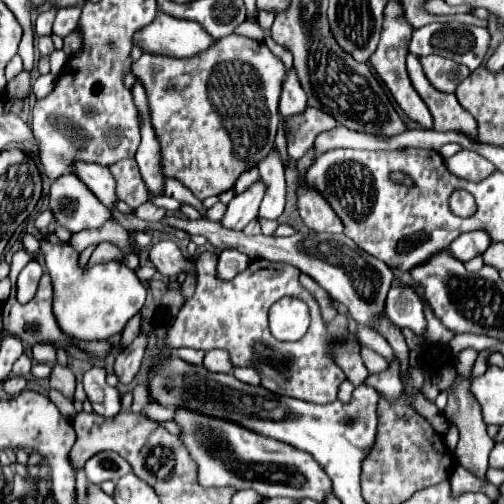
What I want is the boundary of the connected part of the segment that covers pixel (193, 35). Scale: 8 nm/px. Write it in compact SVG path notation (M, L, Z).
M157 11L155 19L143 29L135 31L133 45L143 53L167 55L167 57L193 57L199 51L209 49L217 39L203 31L203 27L189 19L177 19Z

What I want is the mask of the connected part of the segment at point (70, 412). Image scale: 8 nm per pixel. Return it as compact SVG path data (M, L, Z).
M51 389L49 391L49 399L59 407L59 411L61 411L61 415L63 417L67 417L67 419L73 419L75 417L75 409L73 409L73 403L69 401L69 399L65 399L59 391L55 391L55 389Z

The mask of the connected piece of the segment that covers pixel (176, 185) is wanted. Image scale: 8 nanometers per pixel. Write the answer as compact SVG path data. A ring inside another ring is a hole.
M167 179L165 181L165 195L173 197L173 199L177 199L181 203L187 203L187 205L195 207L201 215L207 215L207 207L201 201L197 201L197 197L189 189L185 189L179 181L175 181L175 179Z

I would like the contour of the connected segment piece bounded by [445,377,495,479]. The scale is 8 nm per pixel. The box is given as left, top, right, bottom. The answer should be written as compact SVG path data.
M455 379L453 387L449 389L449 403L447 403L447 417L457 425L459 429L459 445L457 445L457 451L455 451L455 457L457 457L457 463L463 465L465 469L469 469L471 473L475 473L477 477L485 479L485 471L487 471L487 457L489 457L489 451L493 449L493 439L487 435L487 427L483 423L483 417L481 417L481 407L479 403L473 399L473 395L469 393L469 379Z

